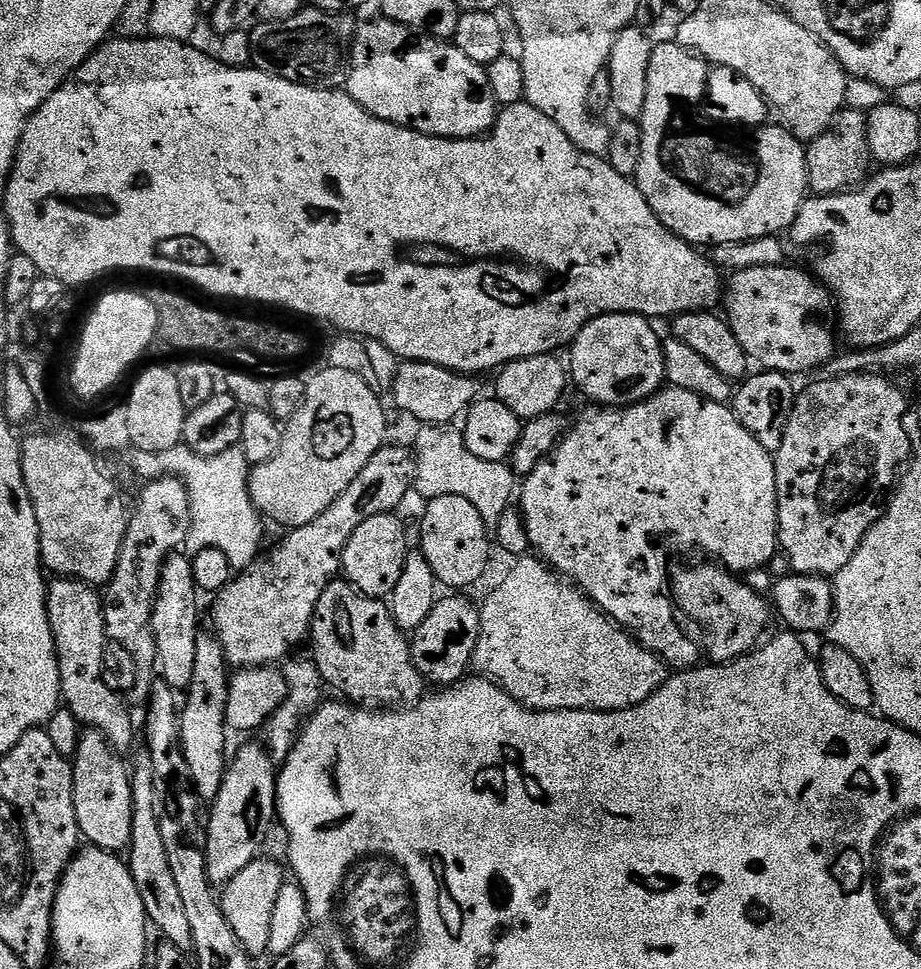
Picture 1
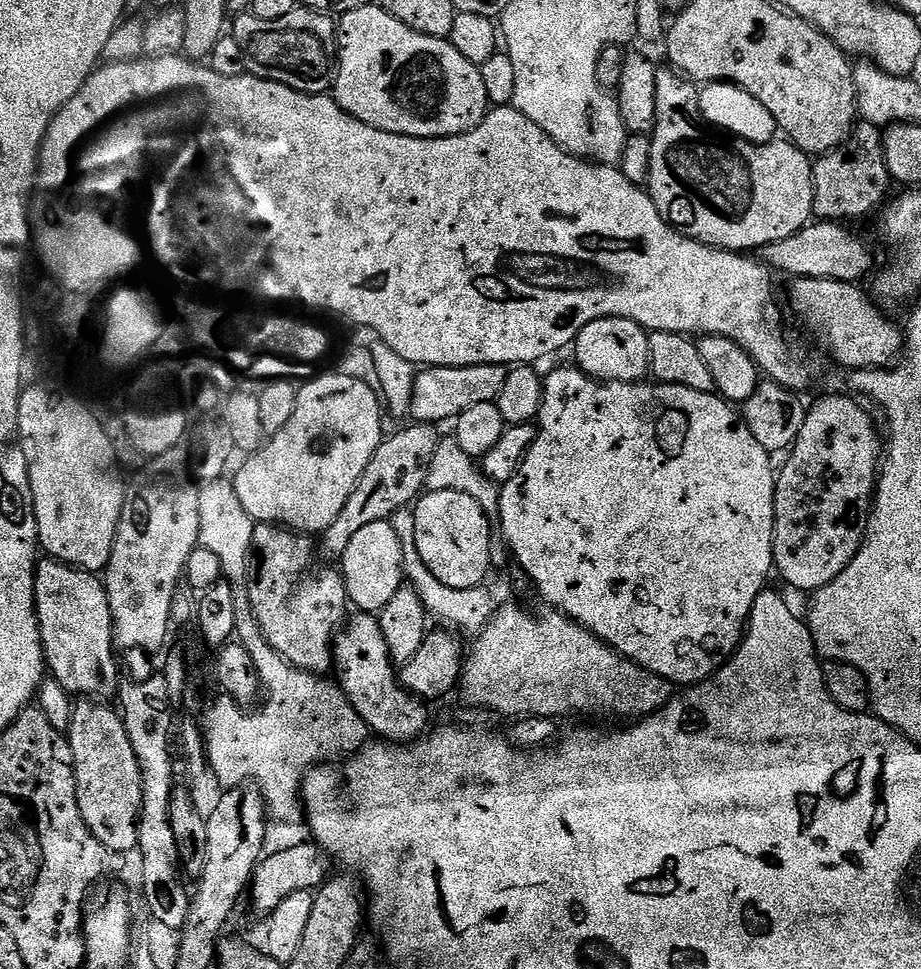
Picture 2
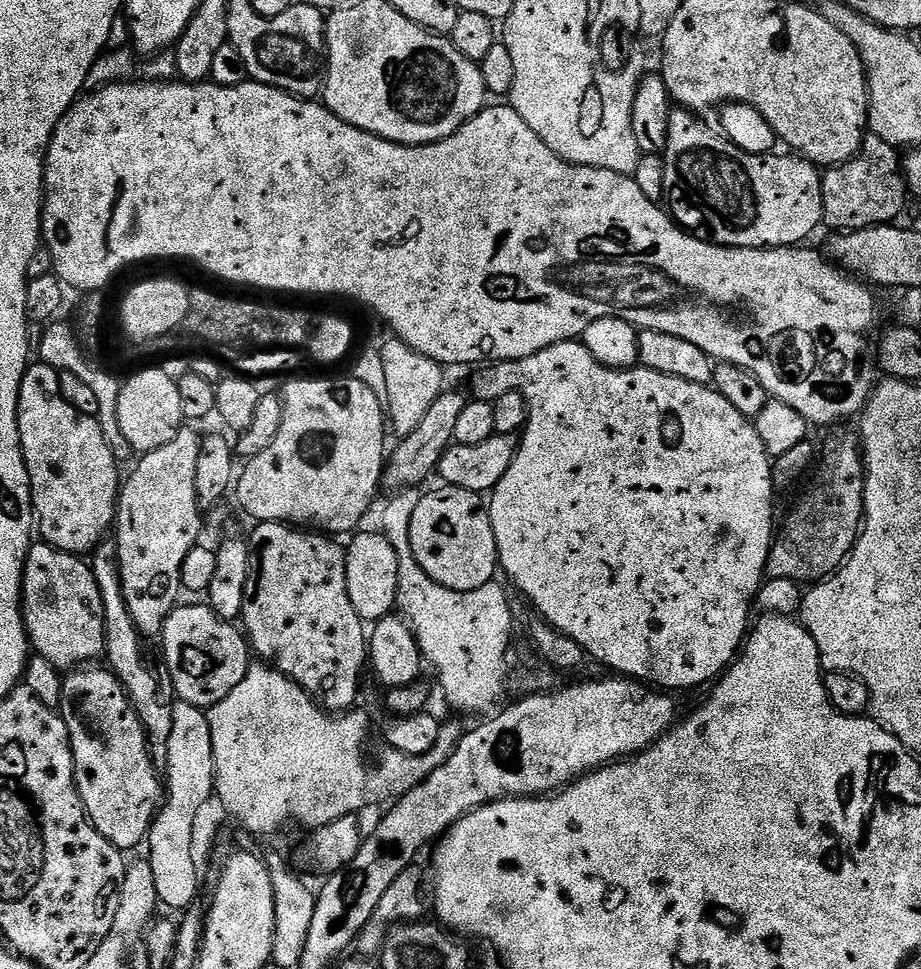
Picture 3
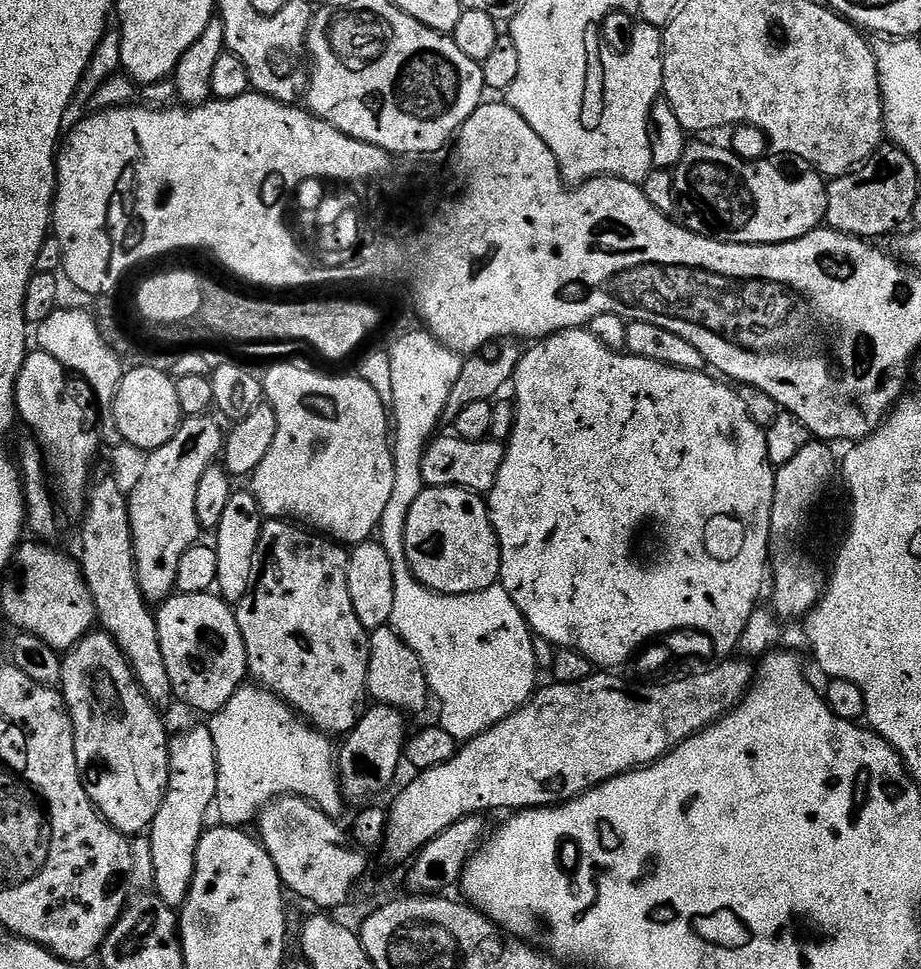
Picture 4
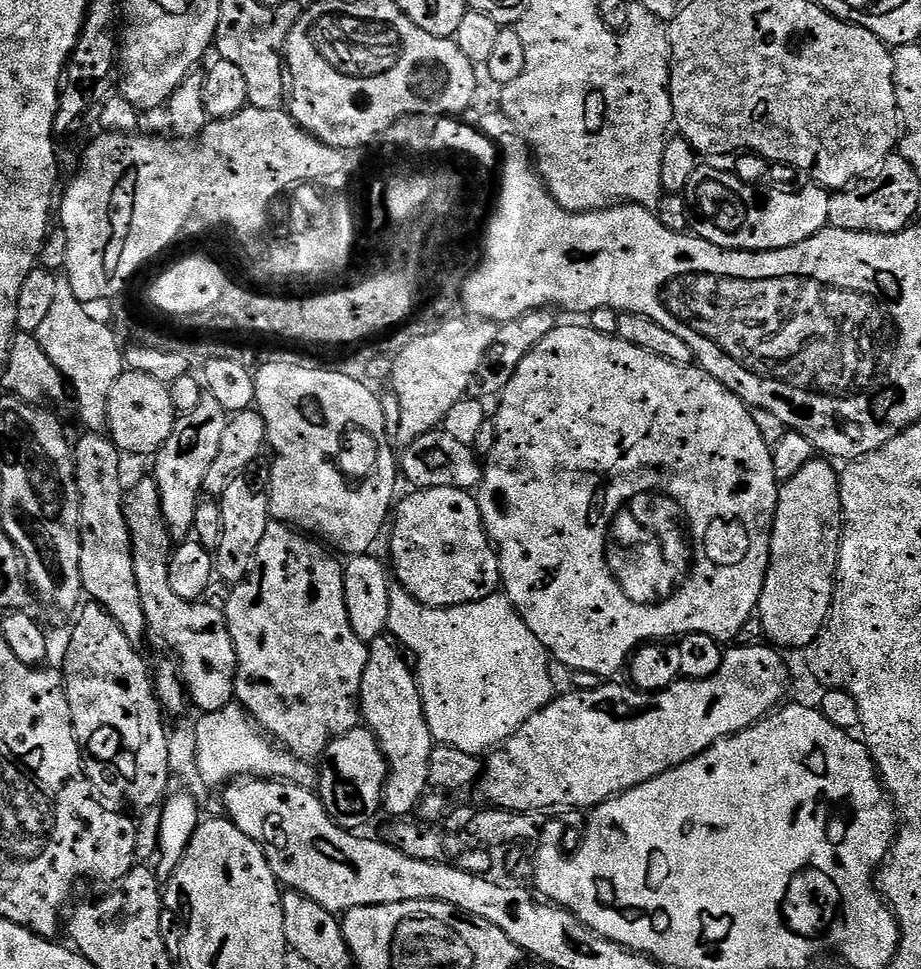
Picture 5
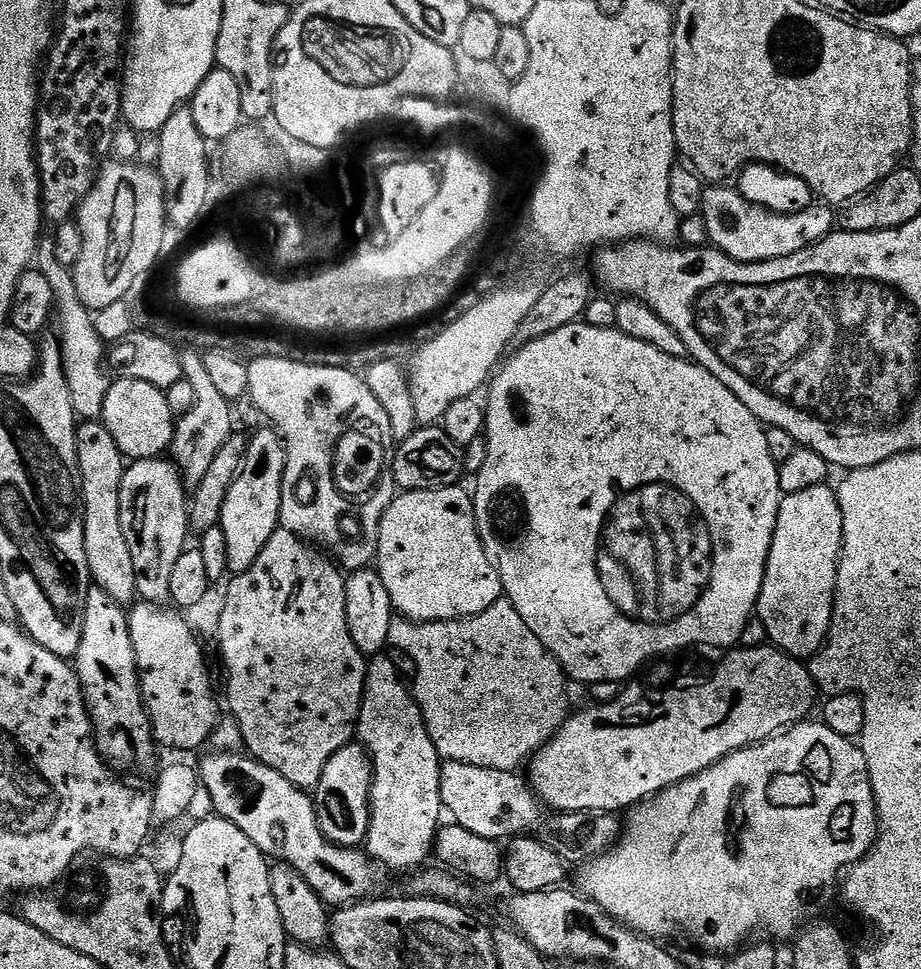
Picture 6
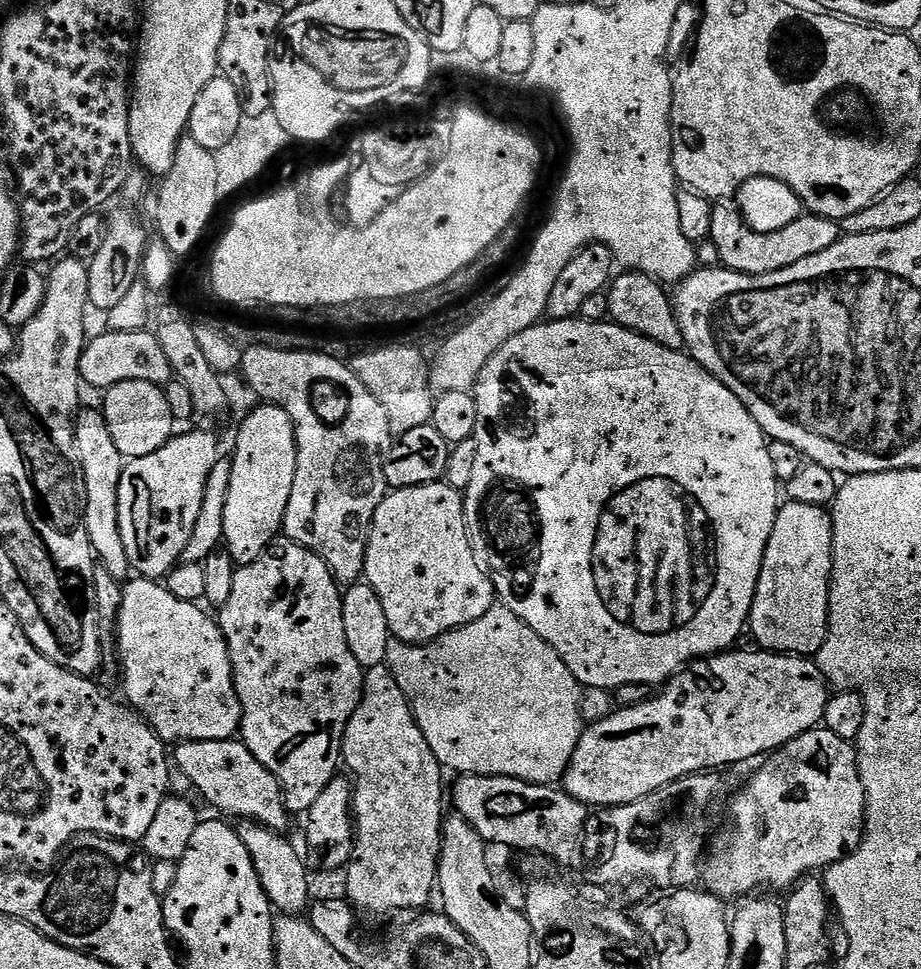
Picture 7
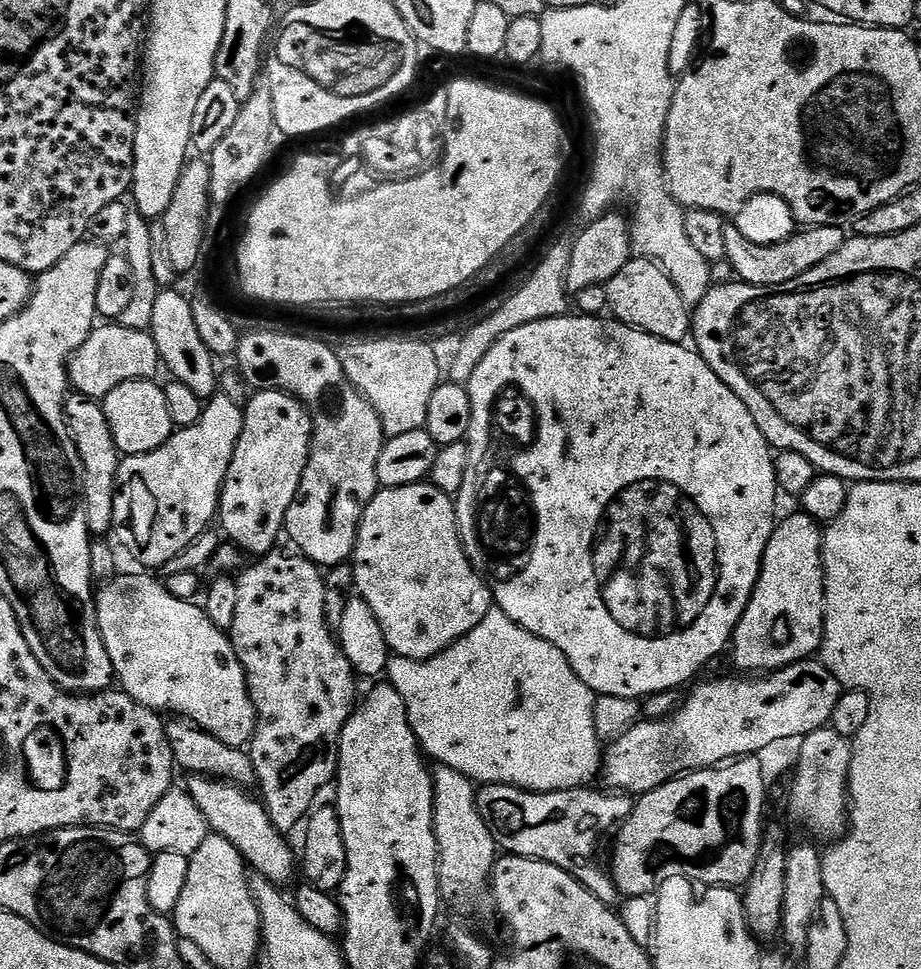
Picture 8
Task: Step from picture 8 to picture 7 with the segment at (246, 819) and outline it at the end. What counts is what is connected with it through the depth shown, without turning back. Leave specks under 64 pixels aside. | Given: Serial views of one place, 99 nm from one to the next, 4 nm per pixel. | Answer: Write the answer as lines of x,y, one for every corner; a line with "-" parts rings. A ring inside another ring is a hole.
244,822
239,825
238,831
242,838
242,846
246,846
246,850
250,850
254,870
258,870
262,890
266,890
268,901
271,902
273,909
285,916
300,916
307,913
310,901
313,899
312,884
308,881
309,865
306,863
301,849
299,852
287,840
289,838
287,835
275,832
272,828
261,824

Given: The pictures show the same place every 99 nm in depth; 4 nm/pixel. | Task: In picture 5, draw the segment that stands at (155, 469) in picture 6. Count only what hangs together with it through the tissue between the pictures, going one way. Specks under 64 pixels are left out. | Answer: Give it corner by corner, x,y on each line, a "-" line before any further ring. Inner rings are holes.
155,479
140,481
126,492
124,517
132,535
132,557
138,569
136,581
142,598
142,610
153,633
157,632
176,651
180,679
187,695
200,707
201,713
217,712
233,703
236,691
236,651
230,638
223,611
208,602
178,598
170,587
168,563
174,551
174,539
169,532

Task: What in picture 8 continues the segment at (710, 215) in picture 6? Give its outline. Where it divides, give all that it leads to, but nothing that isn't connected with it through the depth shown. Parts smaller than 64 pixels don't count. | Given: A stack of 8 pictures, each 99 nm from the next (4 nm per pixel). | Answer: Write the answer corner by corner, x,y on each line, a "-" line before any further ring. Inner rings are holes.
729,226
726,230
726,260
731,264
737,281
762,286
763,288
773,288
782,286
786,282
794,282
806,270
814,270
820,262
826,262
830,254
837,252
844,245
846,233
843,227
835,228
826,226
825,228
805,227
797,231
788,240
778,242
774,245
759,245
750,242
735,226

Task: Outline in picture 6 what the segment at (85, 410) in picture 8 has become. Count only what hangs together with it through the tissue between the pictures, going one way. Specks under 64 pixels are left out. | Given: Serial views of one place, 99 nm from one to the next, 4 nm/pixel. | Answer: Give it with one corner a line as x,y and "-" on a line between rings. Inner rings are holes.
99,420
89,424
81,423
76,430
76,453
80,467
80,488
84,491
84,541
86,542
86,562
90,580
97,588
102,588
114,598
117,604
128,606
137,599
136,575
134,561
130,558
130,546
126,546
126,534
122,534
122,518
120,517
120,491
126,467
126,457
118,450
110,430

